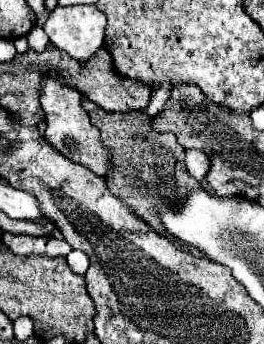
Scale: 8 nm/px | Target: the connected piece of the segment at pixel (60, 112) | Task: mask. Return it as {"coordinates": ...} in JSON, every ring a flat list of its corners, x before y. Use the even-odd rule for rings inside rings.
{"coordinates":[[50,74,44,76,44,88,40,94,42,110,46,112,46,132,44,140,62,156,70,158,72,162,90,168,96,176,106,176,110,170,110,158,112,152,102,146,100,132,90,124,90,118,86,110,82,108,82,94,78,94,74,88,60,86,58,76]]}

